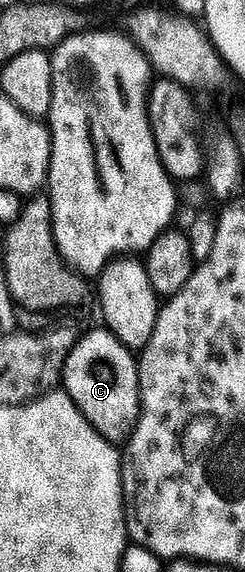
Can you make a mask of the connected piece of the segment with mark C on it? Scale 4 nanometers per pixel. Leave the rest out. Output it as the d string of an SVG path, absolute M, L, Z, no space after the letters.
M106 328L80 337L64 364L62 385L89 424L112 444L123 444L139 421L139 364L136 355Z

